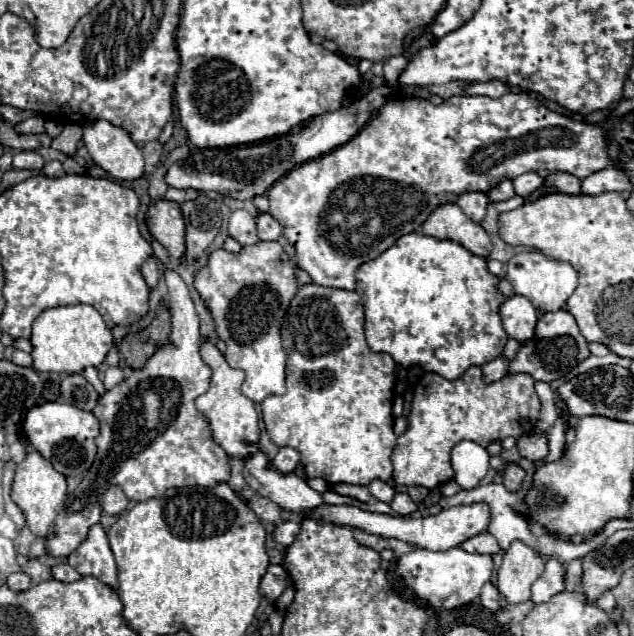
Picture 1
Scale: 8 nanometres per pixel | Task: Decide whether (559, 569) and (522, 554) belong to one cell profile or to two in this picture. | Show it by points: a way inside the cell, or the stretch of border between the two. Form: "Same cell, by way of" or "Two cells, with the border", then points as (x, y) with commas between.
Two cells, with the border (530, 601), (532, 585), (543, 575), (546, 566), (546, 559)

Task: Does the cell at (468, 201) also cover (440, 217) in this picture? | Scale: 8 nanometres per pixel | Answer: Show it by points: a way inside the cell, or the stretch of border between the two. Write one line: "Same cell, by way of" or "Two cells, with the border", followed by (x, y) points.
Two cells, with the border (456, 203), (471, 220), (481, 223)

